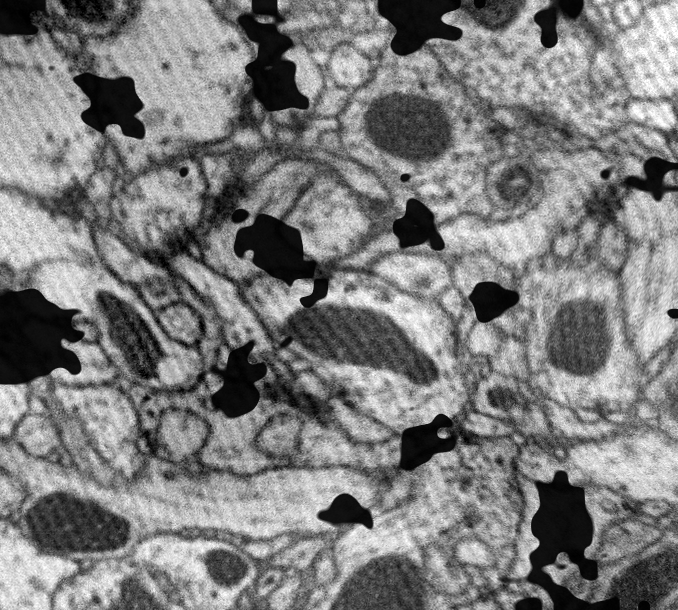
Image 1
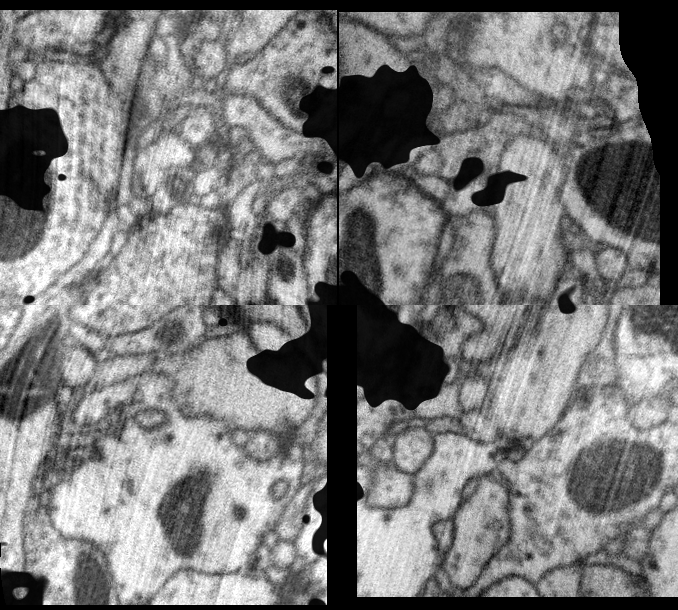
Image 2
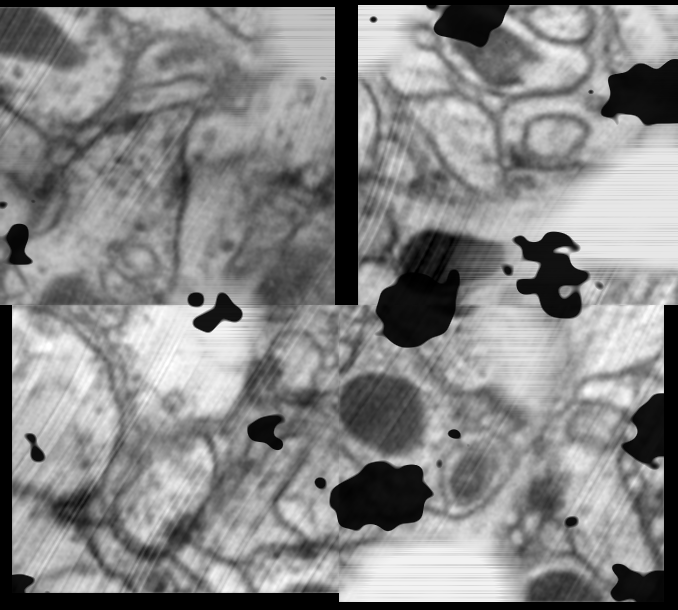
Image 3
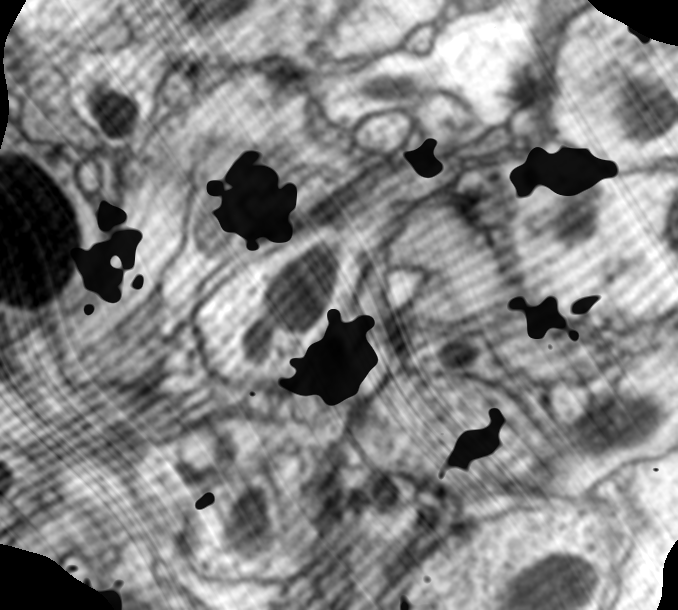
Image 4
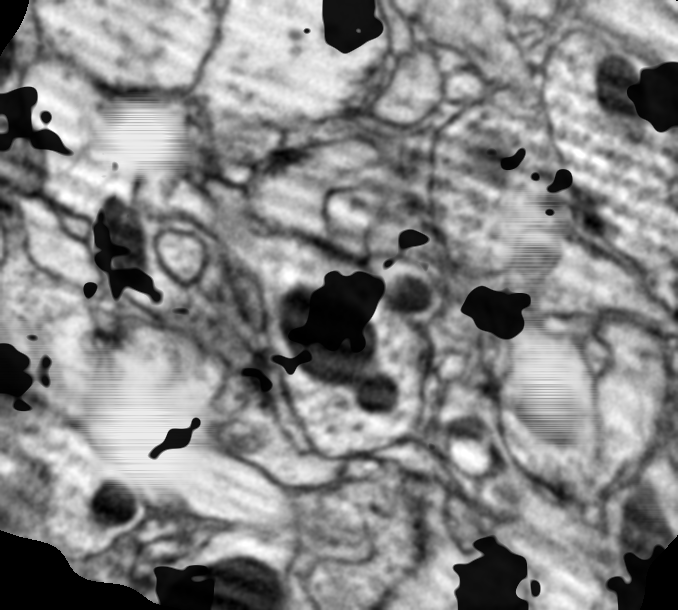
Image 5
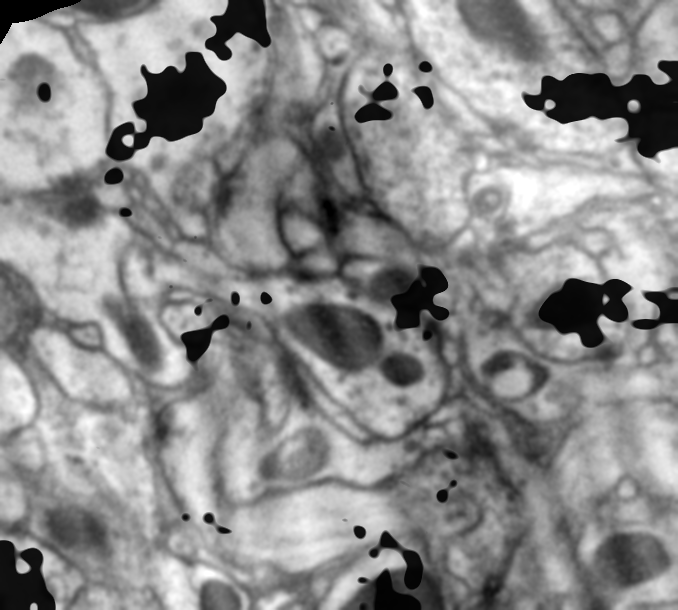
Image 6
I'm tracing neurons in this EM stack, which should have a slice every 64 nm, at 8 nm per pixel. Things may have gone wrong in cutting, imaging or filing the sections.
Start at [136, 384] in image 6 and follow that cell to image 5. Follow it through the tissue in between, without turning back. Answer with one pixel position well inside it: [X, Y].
[200, 310]

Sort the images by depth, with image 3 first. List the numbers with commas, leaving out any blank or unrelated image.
3, 1, 5, 6, 4, 2

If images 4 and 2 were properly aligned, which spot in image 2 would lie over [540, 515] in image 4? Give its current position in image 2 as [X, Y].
[62, 268]

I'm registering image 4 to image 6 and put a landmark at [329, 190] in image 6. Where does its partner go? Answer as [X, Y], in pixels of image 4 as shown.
[419, 334]

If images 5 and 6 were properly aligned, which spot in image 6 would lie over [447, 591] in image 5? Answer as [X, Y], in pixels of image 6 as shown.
[549, 513]

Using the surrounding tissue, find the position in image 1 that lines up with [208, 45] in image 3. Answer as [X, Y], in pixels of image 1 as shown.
[525, 399]

